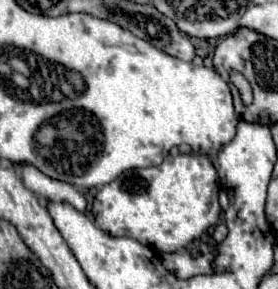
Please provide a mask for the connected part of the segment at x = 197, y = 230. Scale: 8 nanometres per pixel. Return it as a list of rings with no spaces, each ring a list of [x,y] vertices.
[[[177,155],[165,157],[161,167],[147,167],[121,173],[115,181],[103,185],[93,201],[95,223],[113,237],[131,237],[157,253],[177,253],[199,239],[211,225],[217,223],[221,207],[217,201],[219,177],[213,163],[205,155]]]

